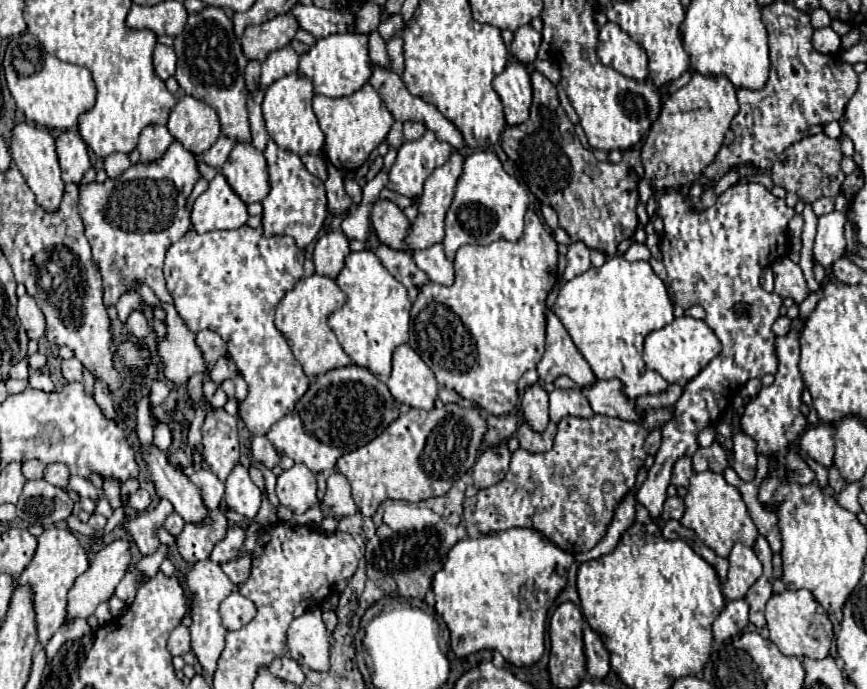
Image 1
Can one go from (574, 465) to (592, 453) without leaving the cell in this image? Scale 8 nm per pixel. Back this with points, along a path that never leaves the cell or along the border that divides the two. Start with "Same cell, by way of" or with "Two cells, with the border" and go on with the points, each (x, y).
Same cell, by way of (579, 459)

